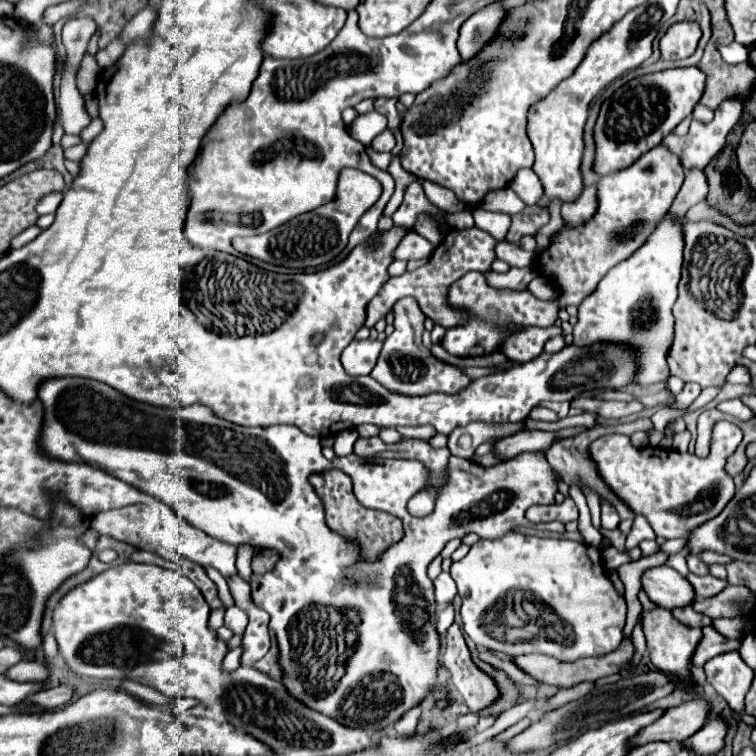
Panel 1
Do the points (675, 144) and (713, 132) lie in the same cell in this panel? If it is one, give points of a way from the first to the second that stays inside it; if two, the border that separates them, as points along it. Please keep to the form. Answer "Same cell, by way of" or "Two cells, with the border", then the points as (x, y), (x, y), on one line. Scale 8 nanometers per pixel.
Same cell, by way of (694, 141)

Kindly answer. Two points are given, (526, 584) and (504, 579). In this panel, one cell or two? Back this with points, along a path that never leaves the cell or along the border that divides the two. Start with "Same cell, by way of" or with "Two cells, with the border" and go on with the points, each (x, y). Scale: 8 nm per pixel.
Same cell, by way of (515, 583)

